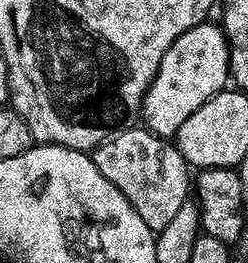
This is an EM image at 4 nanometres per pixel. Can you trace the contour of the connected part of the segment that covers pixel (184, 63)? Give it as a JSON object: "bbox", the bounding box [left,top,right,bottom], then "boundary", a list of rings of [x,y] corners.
{"bbox":[139,20,229,139],"boundary":[[[209,20],[195,28],[187,28],[187,32],[167,48],[157,75],[141,102],[139,118],[144,129],[161,138],[172,139],[179,128],[183,128],[183,120],[187,120],[195,108],[203,108],[211,96],[226,89],[229,81],[229,45],[224,30]]]}

